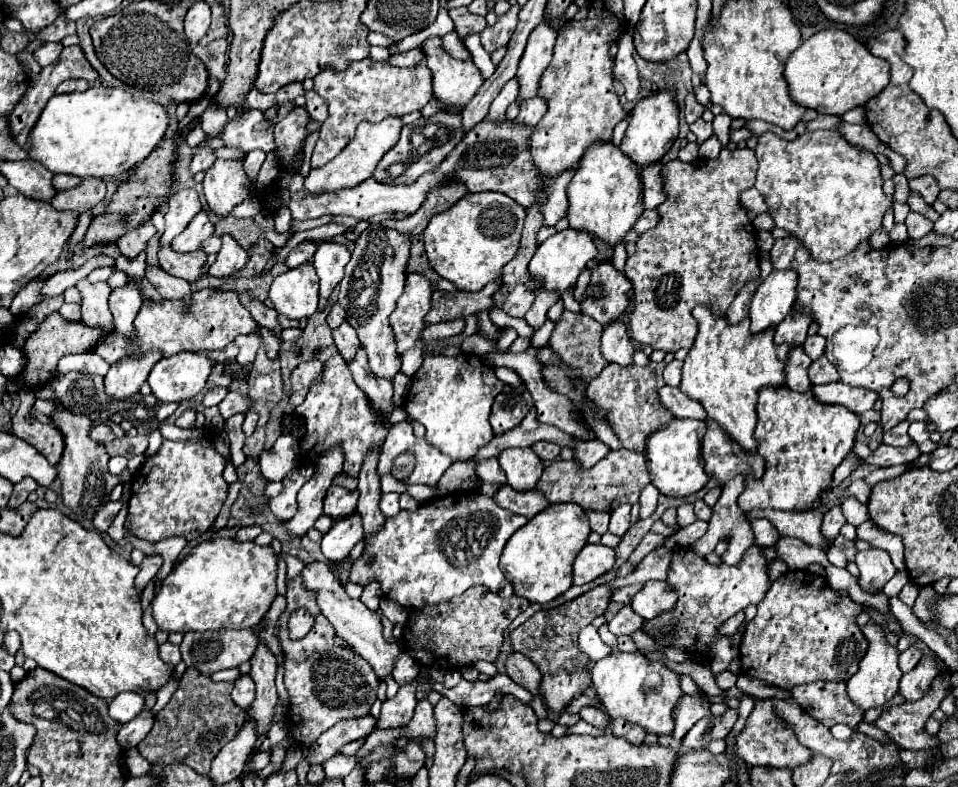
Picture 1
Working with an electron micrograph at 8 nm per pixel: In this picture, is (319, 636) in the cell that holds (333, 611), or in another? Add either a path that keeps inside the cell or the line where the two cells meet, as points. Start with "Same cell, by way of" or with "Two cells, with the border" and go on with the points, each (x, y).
Two cells, with the border (300, 575), (304, 580), (305, 586), (309, 590), (316, 592), (317, 604), (321, 614), (331, 622), (336, 630), (336, 636)

